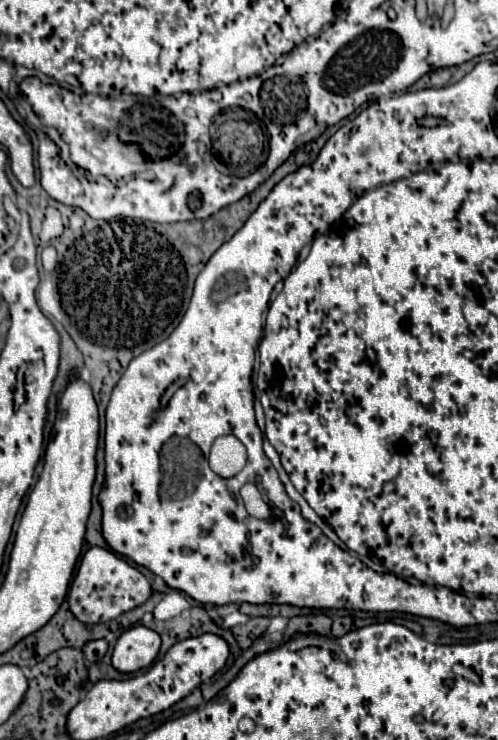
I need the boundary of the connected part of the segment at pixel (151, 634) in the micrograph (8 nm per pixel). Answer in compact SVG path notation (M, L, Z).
M146 626L128 628L116 642L112 666L118 672L130 674L148 668L160 650L160 636Z

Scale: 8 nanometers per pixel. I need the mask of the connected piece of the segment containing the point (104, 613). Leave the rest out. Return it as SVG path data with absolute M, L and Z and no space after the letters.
M94 546L80 560L78 572L68 590L68 604L76 620L84 624L100 624L138 608L152 594L154 590L140 570L130 566L126 560L118 558L114 552Z

